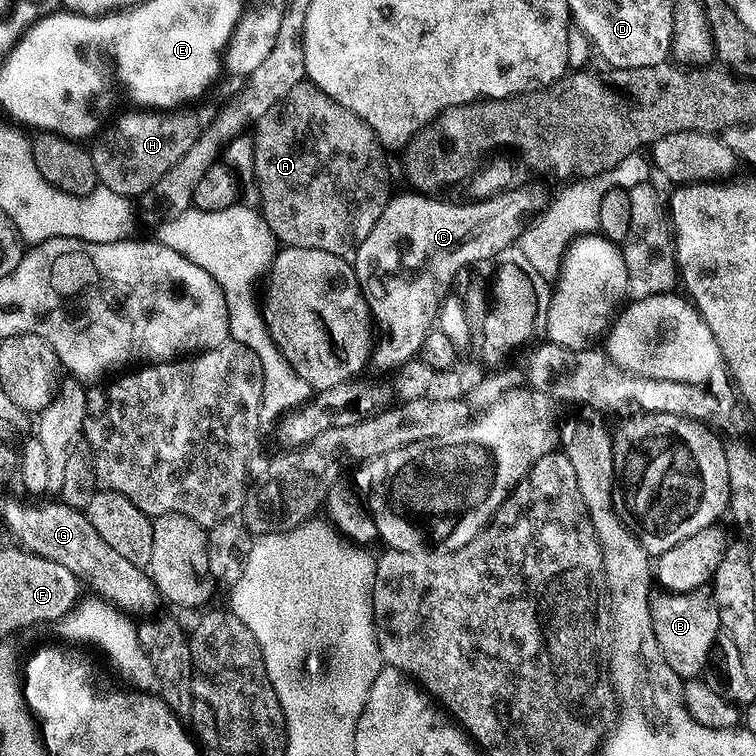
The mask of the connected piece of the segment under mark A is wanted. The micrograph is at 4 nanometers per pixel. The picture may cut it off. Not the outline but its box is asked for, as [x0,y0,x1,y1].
[252,80,390,256]

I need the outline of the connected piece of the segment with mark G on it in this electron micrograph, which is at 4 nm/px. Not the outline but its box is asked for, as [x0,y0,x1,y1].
[8,502,162,618]

